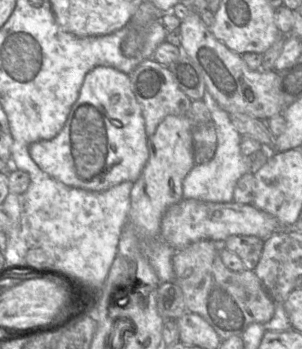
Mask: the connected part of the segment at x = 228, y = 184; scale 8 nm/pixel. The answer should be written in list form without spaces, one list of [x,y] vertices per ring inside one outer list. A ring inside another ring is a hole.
[[[206,90],[202,100],[211,112],[217,133],[217,148],[214,157],[205,164],[195,164],[183,181],[183,198],[208,202],[231,202],[238,179],[252,171],[252,157],[241,152],[241,135],[233,126],[230,115],[224,111]]]

